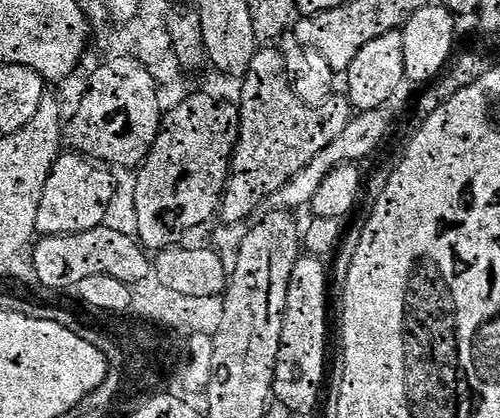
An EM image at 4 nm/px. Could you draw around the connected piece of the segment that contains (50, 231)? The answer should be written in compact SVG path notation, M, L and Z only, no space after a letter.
M80 153L59 154L40 196L40 208L36 212L37 233L46 238L63 238L105 225L106 216L116 198L114 193L108 192L106 171L95 163L87 162Z

